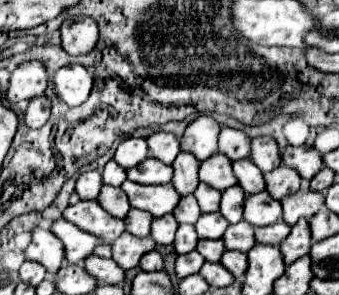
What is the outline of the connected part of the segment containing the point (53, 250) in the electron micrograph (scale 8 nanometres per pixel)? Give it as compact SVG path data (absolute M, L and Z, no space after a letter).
M39 226L31 230L31 244L25 248L23 254L25 260L33 260L45 266L49 276L55 276L55 270L59 270L59 266L63 264L63 246L59 246L55 234Z

